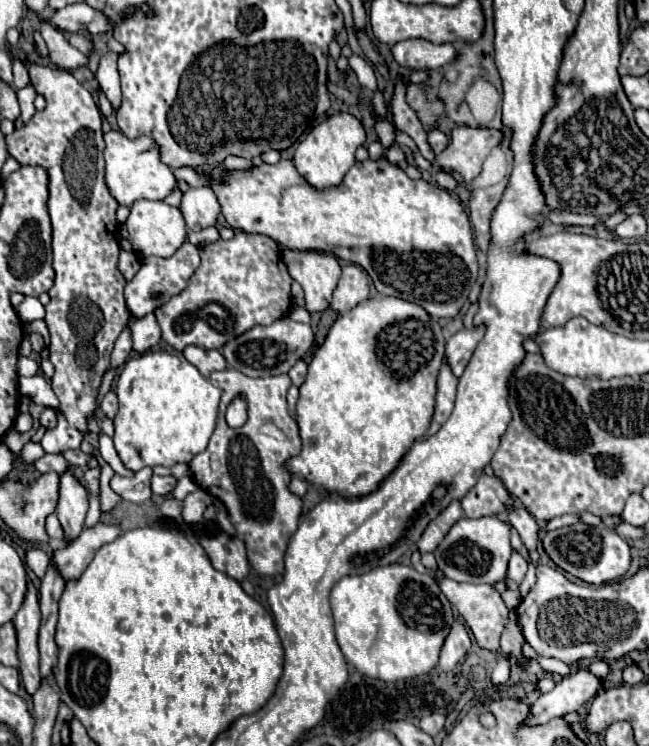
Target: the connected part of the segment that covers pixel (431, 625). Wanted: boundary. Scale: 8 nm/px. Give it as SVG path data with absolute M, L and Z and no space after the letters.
M401 563L375 567L365 575L343 577L331 589L331 609L335 619L337 645L343 651L345 659L359 673L381 681L403 681L427 675L437 665L443 641L455 623L451 603L447 597L443 597L441 589L435 585L435 579Z

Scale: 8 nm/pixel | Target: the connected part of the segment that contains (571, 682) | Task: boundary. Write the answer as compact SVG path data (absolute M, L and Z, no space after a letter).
M577 671L563 677L563 681L559 681L553 691L541 695L529 707L525 725L543 725L555 717L565 717L567 713L581 709L589 699L599 693L601 683L603 681L591 671Z

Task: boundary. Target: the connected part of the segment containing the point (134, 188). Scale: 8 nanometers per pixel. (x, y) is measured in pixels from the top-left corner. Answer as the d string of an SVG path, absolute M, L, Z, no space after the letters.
M119 131L105 133L105 163L107 187L119 205L133 205L137 199L165 199L177 185L173 169L161 161L159 147L153 137L127 139Z

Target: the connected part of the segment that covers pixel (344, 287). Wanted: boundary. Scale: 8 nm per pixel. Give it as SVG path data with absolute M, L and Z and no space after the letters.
M359 265L342 266L339 285L333 293L331 309L345 313L370 297L369 277Z

